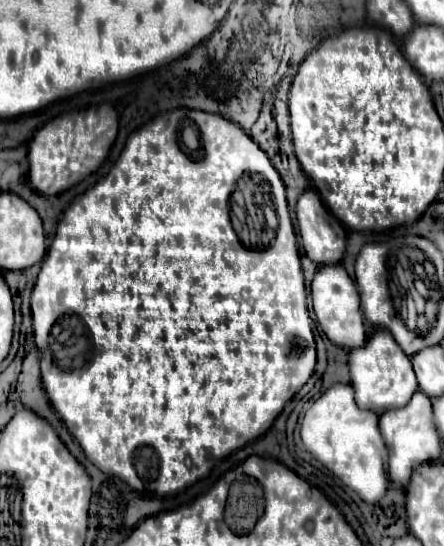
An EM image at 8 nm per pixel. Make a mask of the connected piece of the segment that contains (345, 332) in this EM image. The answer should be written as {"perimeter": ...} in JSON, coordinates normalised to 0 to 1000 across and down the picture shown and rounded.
{"perimeter":[[[773,485],[718,489],[700,518],[700,548],[705,548],[705,570],[714,577],[718,599],[750,632],[768,639],[804,639],[822,632],[822,595],[818,595],[818,573],[809,562],[809,537],[800,518],[773,493]]]}

